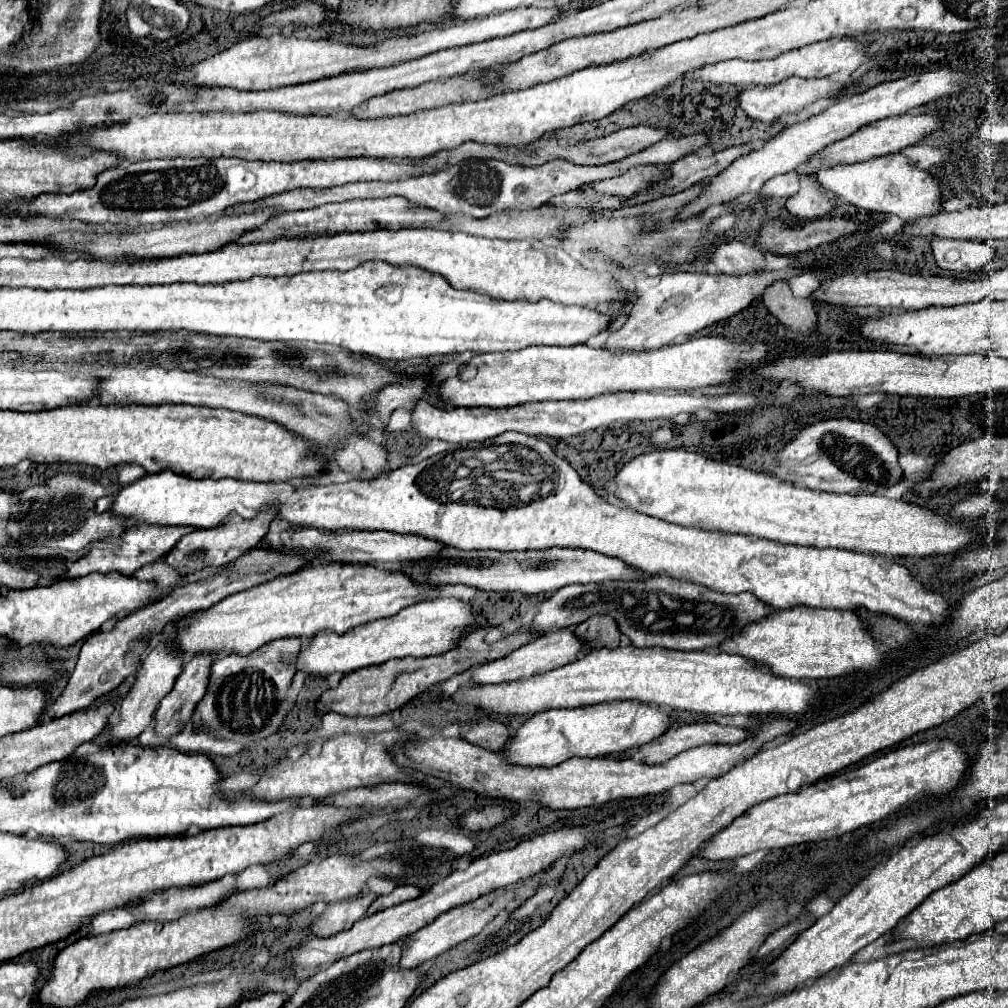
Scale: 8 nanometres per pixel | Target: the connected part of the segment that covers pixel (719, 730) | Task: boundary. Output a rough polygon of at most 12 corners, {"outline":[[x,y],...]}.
{"outline":[[714,721],[668,729],[636,751],[664,763],[706,743],[740,743],[746,731]]}

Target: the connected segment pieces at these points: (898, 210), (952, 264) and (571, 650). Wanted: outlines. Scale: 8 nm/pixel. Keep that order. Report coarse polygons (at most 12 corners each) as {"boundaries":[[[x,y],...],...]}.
{"boundaries":[[[904,155],[818,171],[844,203],[912,221],[938,183]],[[932,239],[938,267],[976,273],[992,259],[984,241]],[[572,631],[544,633],[472,669],[470,685],[510,683],[578,659]]]}

